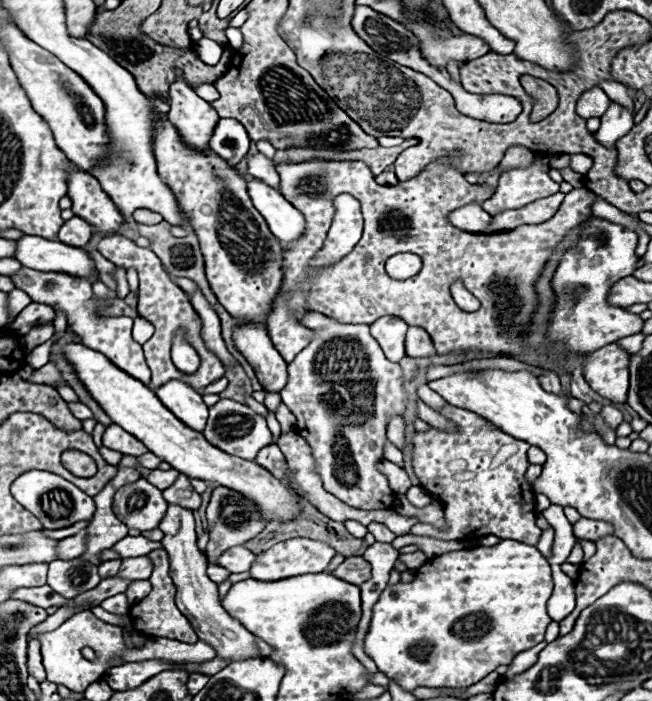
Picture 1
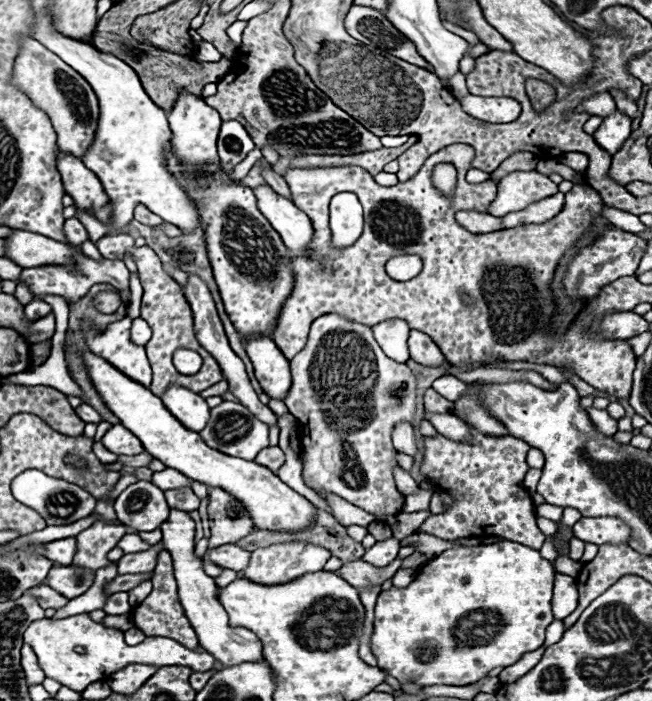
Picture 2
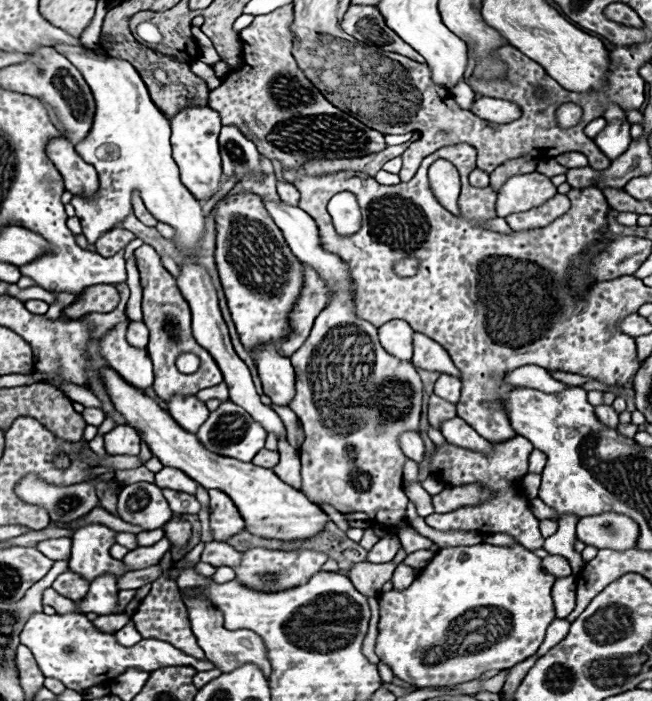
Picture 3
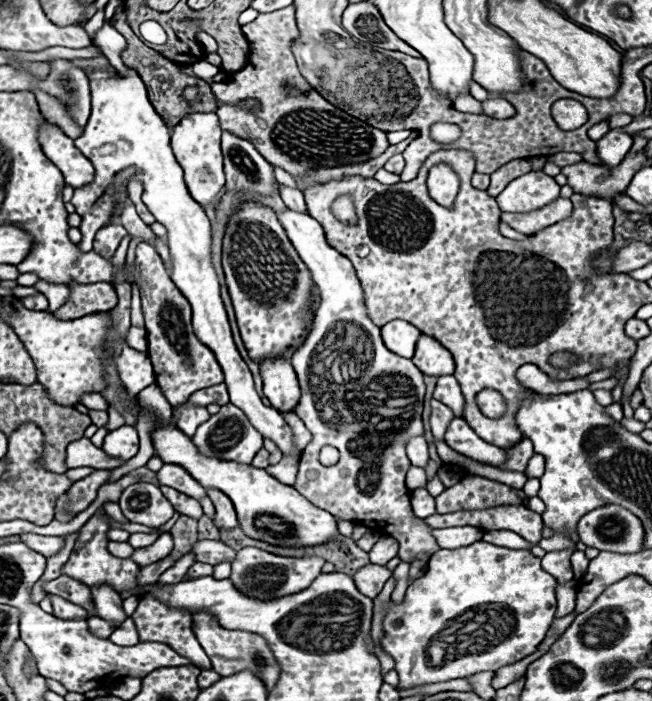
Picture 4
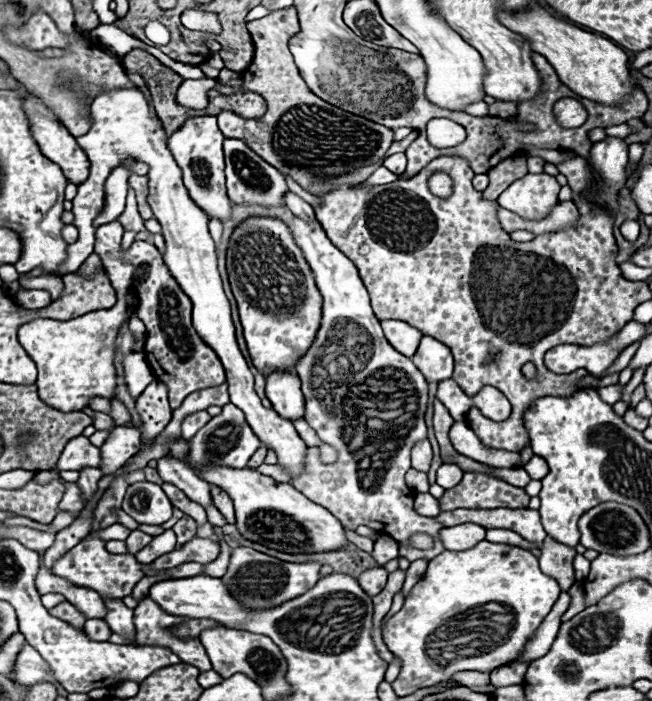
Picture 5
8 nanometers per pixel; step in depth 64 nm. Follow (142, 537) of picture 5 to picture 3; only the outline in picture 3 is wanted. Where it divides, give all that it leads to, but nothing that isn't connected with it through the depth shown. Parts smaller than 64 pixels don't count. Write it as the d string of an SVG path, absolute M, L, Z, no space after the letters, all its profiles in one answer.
M156 528L156 530L146 530L146 532L136 534L136 544L138 544L138 546L148 546L148 544L154 544L156 540L160 540L162 536L164 536L162 528Z

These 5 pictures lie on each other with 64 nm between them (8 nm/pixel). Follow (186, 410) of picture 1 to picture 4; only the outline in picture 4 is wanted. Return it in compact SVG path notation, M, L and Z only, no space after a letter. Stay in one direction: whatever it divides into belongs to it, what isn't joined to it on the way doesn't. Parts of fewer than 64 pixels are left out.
M190 404L176 406L176 408L174 408L174 416L176 416L178 428L180 428L186 436L192 436L192 434L196 432L196 428L210 418L210 414L208 414L206 408L198 408L198 406L190 406Z

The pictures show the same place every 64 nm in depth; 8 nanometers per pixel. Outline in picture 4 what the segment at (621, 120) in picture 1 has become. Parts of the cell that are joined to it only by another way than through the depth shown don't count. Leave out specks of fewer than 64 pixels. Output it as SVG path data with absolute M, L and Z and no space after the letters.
M614 128L604 138L600 138L596 144L598 144L596 154L602 160L602 164L606 168L616 168L624 160L624 156L630 152L632 136L628 136L624 132L620 132L618 128Z

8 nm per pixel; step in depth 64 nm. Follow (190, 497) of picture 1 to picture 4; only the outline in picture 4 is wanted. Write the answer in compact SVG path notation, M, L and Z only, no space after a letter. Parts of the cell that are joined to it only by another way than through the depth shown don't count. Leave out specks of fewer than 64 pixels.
M160 486L160 490L162 490L162 494L172 502L172 506L174 506L176 512L200 520L200 516L202 516L202 506L200 506L198 500L188 498L186 494L180 494L178 490L172 490L170 486Z

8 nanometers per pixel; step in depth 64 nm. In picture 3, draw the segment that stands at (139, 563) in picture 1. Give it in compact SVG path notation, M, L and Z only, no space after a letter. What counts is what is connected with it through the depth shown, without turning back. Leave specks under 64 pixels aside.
M162 538L160 542L156 542L152 546L142 546L142 548L130 550L124 556L124 564L130 566L132 570L142 570L142 568L158 564L166 552L170 552L170 542L168 542L168 538Z

